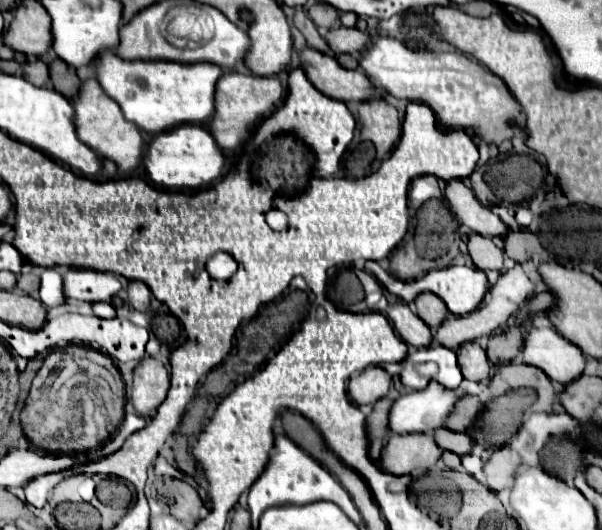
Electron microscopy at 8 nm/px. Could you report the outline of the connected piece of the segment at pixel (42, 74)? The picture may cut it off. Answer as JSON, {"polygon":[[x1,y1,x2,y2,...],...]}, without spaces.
{"polygon":[[32,59,30,63,26,63,22,69,22,75,24,75,24,79,28,79,36,87,46,87,50,83,48,65,42,63,40,59]]}

